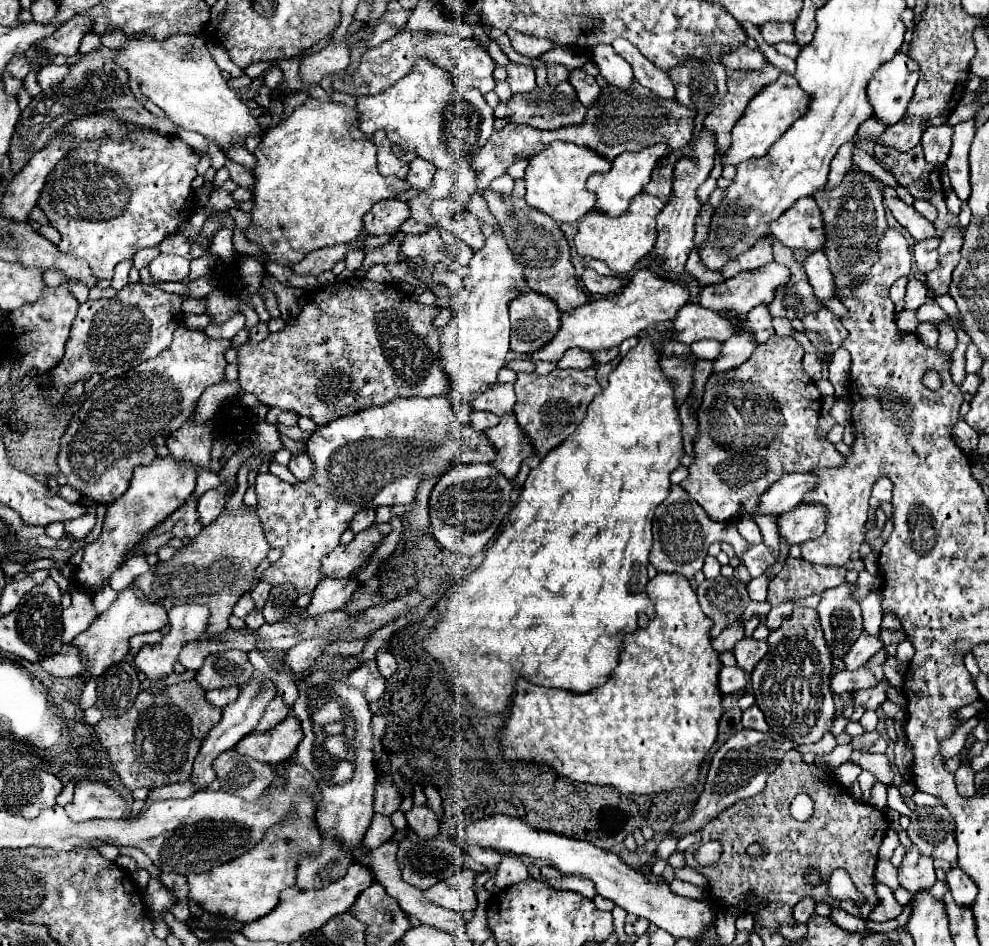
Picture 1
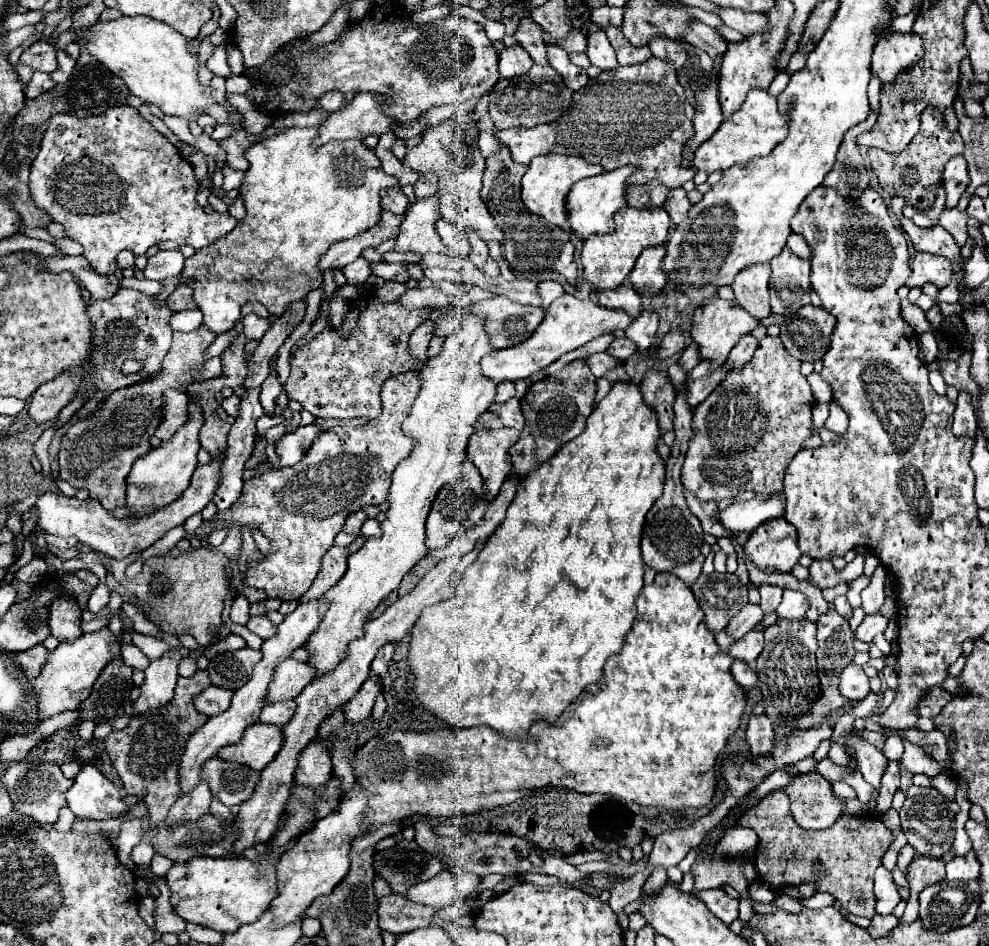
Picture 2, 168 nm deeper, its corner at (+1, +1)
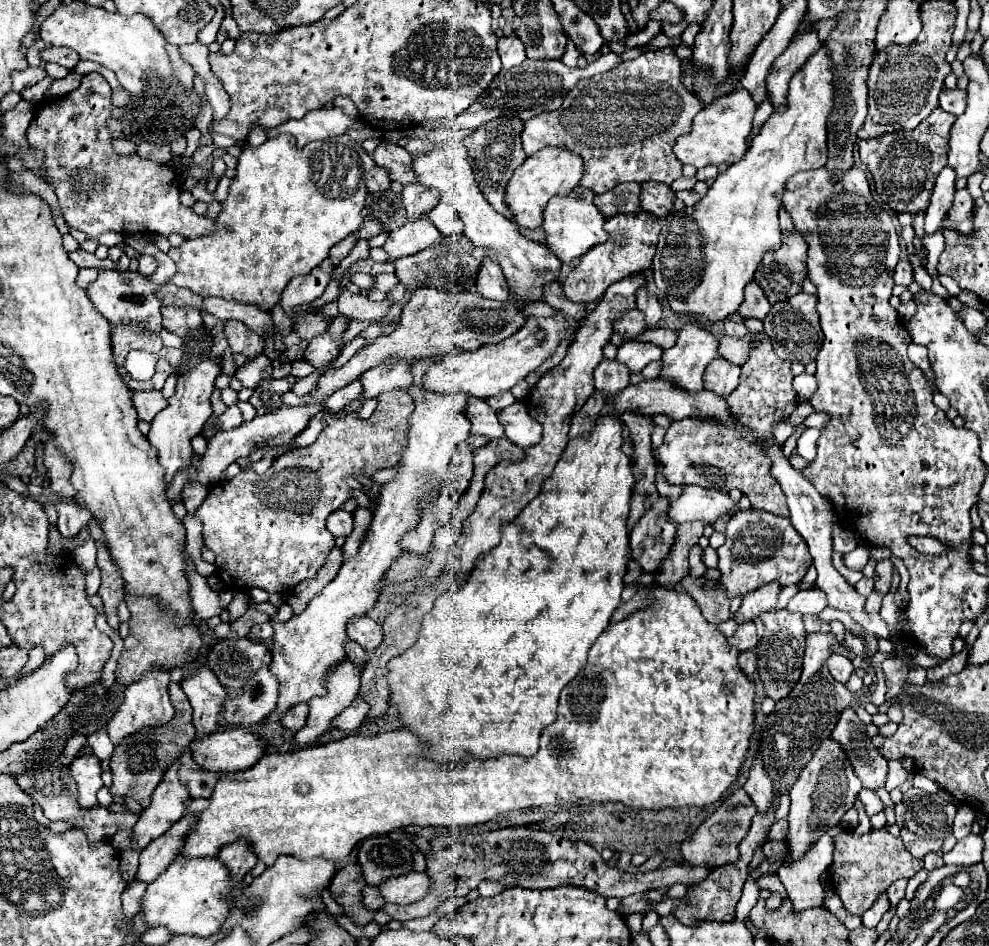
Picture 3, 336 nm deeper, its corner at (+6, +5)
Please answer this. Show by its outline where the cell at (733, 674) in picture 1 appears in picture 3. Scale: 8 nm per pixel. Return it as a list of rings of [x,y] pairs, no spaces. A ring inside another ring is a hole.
[[[740,652],[738,664],[746,676],[752,676],[756,672],[756,654],[754,652]]]

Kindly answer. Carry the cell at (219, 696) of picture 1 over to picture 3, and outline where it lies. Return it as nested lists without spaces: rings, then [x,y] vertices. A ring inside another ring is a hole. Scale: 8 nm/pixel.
[[[202,666],[190,678],[182,680],[182,690],[194,708],[194,726],[198,736],[216,732],[218,716],[226,700],[226,690],[218,682],[216,674]]]

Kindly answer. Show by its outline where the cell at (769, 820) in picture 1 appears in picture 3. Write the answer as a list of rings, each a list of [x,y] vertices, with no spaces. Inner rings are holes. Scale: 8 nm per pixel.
[[[886,828],[870,830],[860,838],[854,838],[852,832],[854,830],[842,830],[836,836],[834,860],[828,872],[834,888],[838,890],[838,896],[844,902],[844,908],[854,916],[862,916],[894,880],[912,878],[916,872],[920,872],[922,860],[910,856],[910,852],[906,852],[902,844],[902,838],[892,836]]]

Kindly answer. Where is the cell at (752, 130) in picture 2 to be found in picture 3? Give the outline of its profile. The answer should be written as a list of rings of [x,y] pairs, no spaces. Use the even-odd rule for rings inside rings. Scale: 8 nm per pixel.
[[[736,88],[726,96],[716,98],[712,104],[704,106],[698,116],[694,118],[694,124],[690,128],[690,134],[686,136],[678,136],[676,144],[674,144],[674,156],[682,162],[682,164],[692,164],[696,168],[704,168],[704,166],[718,166],[718,164],[732,164],[742,160],[742,156],[746,154],[746,138],[752,130],[752,118],[756,112],[756,104],[752,100],[752,96],[744,90],[744,88]]]

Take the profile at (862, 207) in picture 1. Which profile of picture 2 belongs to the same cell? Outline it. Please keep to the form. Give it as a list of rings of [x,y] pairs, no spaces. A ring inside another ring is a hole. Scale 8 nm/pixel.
[[[871,112],[865,122],[849,128],[845,132],[843,144],[841,144],[841,148],[837,152],[837,162],[835,162],[833,170],[823,180],[825,188],[833,188],[841,196],[855,200],[859,196],[859,192],[863,192],[863,188],[871,186],[869,184],[871,176],[869,176],[869,172],[865,168],[865,162],[863,162],[863,158],[859,154],[855,138],[857,138],[857,134],[871,130],[875,120],[877,120],[877,116]]]

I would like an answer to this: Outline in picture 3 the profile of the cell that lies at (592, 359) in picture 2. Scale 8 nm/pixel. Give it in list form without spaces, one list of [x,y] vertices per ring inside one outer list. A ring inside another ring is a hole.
[[[602,360],[594,370],[594,386],[600,392],[616,394],[630,384],[630,370],[616,360]]]

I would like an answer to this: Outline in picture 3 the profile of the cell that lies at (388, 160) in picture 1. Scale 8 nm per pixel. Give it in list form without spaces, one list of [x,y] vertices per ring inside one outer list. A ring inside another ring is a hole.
[[[378,144],[372,160],[390,172],[390,180],[400,182],[402,186],[416,182],[416,174],[412,168],[412,154],[406,152],[398,144]]]

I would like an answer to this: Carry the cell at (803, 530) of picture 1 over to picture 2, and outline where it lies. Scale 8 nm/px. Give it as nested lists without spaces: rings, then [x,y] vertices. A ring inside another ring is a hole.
[[[775,518],[775,520],[763,522],[751,534],[749,542],[745,544],[745,552],[765,572],[769,572],[773,568],[779,570],[779,572],[791,572],[791,568],[797,564],[797,558],[801,556],[801,552],[797,548],[797,540],[795,540],[795,526],[793,524],[787,524],[787,520],[783,520],[783,518]]]

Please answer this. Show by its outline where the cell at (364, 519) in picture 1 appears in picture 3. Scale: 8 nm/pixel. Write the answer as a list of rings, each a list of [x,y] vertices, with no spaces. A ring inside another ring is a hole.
[[[336,510],[328,516],[326,520],[326,526],[328,530],[334,534],[334,536],[350,536],[352,528],[354,528],[354,518],[350,512],[344,512],[344,510]]]

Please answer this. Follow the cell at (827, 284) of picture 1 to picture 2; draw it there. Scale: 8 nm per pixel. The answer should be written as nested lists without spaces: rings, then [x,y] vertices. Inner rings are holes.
[[[791,234],[789,240],[787,240],[787,248],[799,256],[799,258],[805,258],[805,260],[811,260],[811,248],[807,246],[807,242],[803,240],[803,236],[799,234]]]

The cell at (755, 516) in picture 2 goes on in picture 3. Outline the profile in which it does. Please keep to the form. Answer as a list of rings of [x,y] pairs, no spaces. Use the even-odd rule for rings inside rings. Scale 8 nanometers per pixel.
[[[684,486],[678,500],[670,502],[670,520],[676,524],[684,522],[706,522],[714,524],[724,514],[736,514],[738,506],[736,502],[718,492],[718,490],[706,490],[702,486]]]

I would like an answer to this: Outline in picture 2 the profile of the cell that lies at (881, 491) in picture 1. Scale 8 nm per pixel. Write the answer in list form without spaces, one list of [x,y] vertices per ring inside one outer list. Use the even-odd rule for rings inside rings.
[[[879,564],[877,570],[873,572],[871,576],[871,582],[863,592],[861,592],[861,598],[863,598],[863,610],[867,614],[875,614],[879,612],[879,608],[883,606],[885,602],[885,576],[887,576],[887,570]]]

